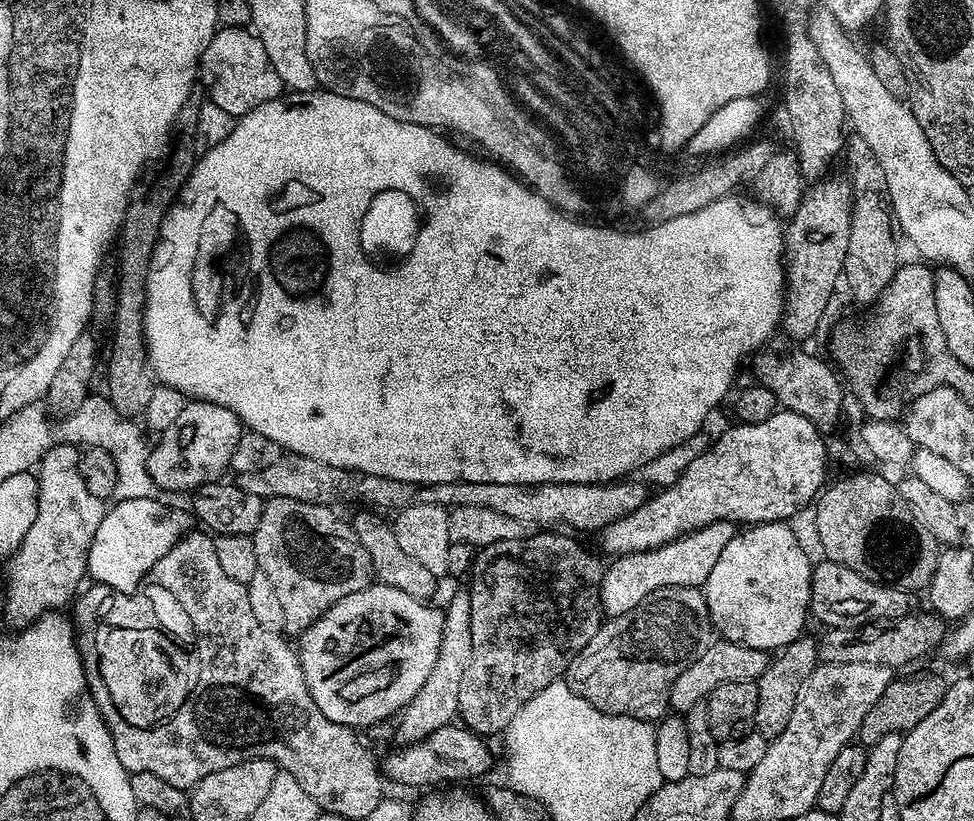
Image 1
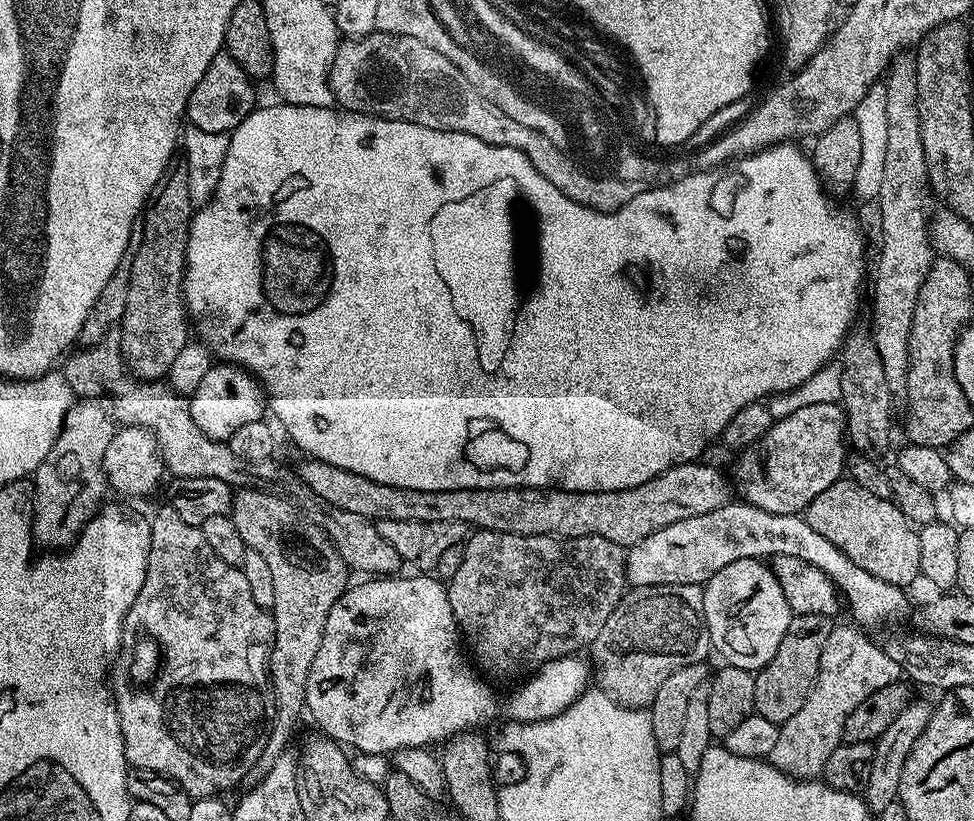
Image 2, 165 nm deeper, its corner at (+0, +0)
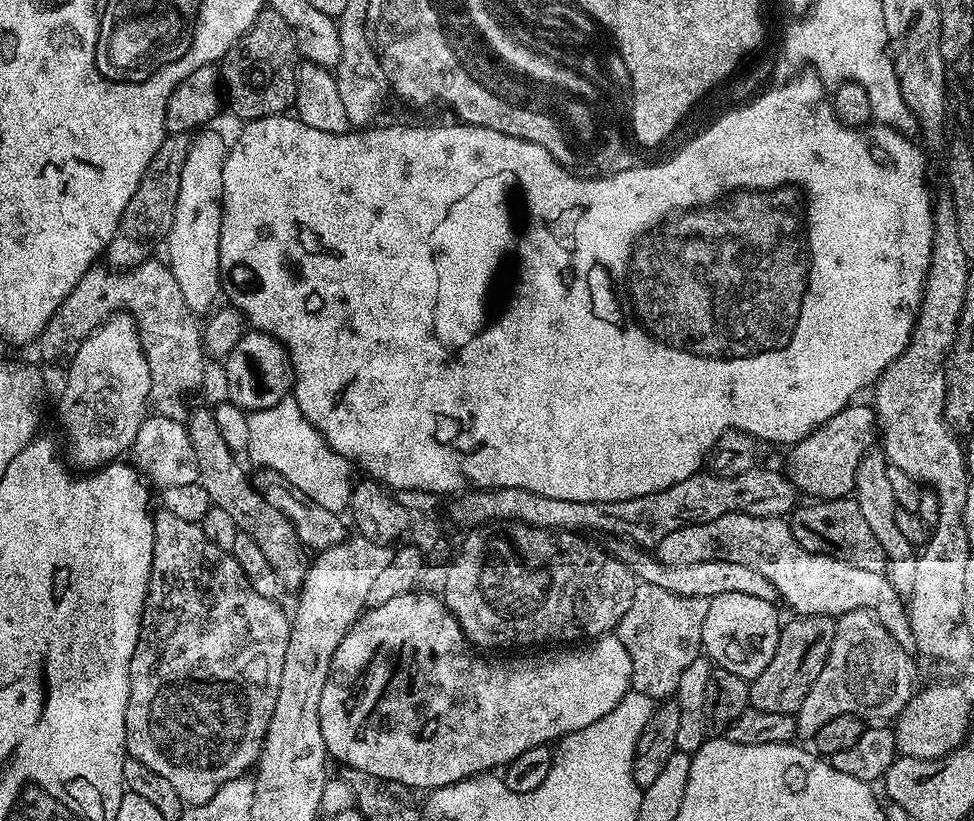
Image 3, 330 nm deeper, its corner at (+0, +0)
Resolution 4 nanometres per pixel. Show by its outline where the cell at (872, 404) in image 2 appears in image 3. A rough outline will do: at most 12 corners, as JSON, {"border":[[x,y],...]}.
{"border":[[869,448],[854,474],[854,499],[878,546],[890,586],[914,590],[918,552],[895,526],[890,465]]}

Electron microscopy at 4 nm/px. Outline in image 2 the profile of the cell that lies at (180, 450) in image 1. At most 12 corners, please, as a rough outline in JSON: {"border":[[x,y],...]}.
{"border":[[216,362],[188,400],[202,434],[227,442],[266,404],[245,369]]}

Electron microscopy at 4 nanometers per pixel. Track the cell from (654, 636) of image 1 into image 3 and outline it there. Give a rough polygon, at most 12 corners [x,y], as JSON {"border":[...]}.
{"border":[[637,583],[614,635],[657,702],[701,655],[708,602]]}

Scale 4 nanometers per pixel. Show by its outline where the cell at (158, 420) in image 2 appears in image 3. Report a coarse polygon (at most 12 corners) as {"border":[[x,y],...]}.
{"border":[[163,259],[93,266],[40,331],[67,361],[118,312],[136,321],[150,400],[183,421],[204,384],[202,324]]}

